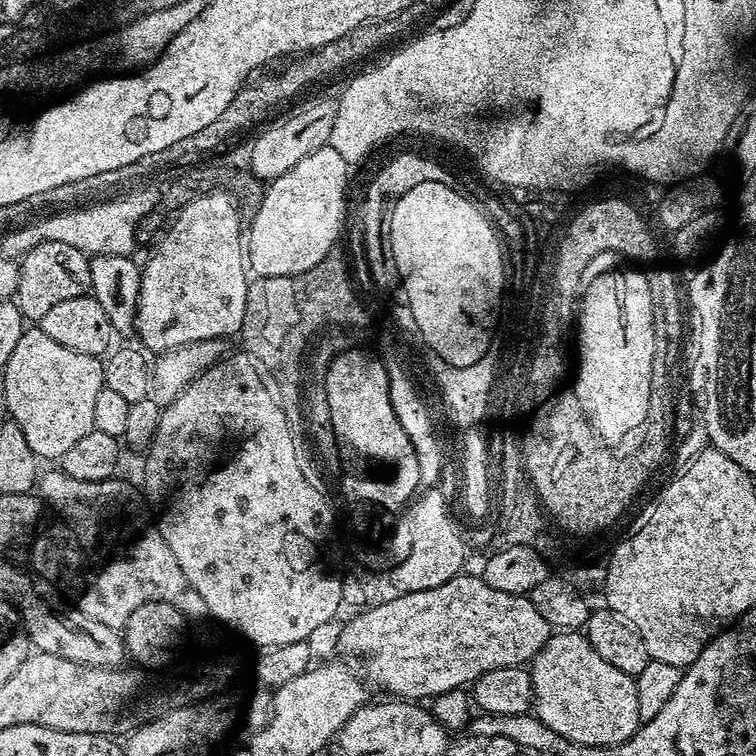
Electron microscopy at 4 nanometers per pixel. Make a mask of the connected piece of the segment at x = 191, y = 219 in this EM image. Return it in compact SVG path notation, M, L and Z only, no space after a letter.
M227 192L194 196L176 216L152 257L142 264L141 290L136 306L135 335L149 353L161 354L204 339L225 339L239 333L246 318L246 290L250 272L242 243L242 221L236 201Z

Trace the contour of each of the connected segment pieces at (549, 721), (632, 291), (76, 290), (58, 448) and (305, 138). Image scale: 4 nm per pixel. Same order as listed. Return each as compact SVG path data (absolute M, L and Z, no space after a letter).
M556 630L548 637L546 646L538 650L536 657L530 662L532 685L534 686L534 715L549 728L568 738L570 742L582 746L616 749L626 742L642 723L638 714L638 690L635 679L615 666L610 666L598 655L598 650L590 646L587 636L580 630Z
M616 252L598 254L582 274L576 326L576 388L580 409L592 423L592 429L605 442L613 442L620 435L643 425L648 416L648 399L654 362L654 318L650 304L650 289L645 273L639 267L625 262Z
M42 242L18 260L20 273L14 303L25 321L38 322L57 302L89 295L91 286L90 256L63 242Z
M38 326L29 327L18 338L18 346L14 346L14 354L2 366L4 372L4 404L8 407L7 415L22 430L30 450L39 456L41 461L59 461L60 457L79 442L86 434L94 431L94 405L98 394L104 387L104 360L90 354L78 354L78 350L70 350L66 346L54 342Z
M320 100L309 108L293 114L289 120L280 120L272 124L252 144L252 153L246 161L247 167L255 174L257 181L271 182L277 180L282 174L286 174L302 158L314 154L314 150L325 147L332 139L334 120L336 118L337 101Z

